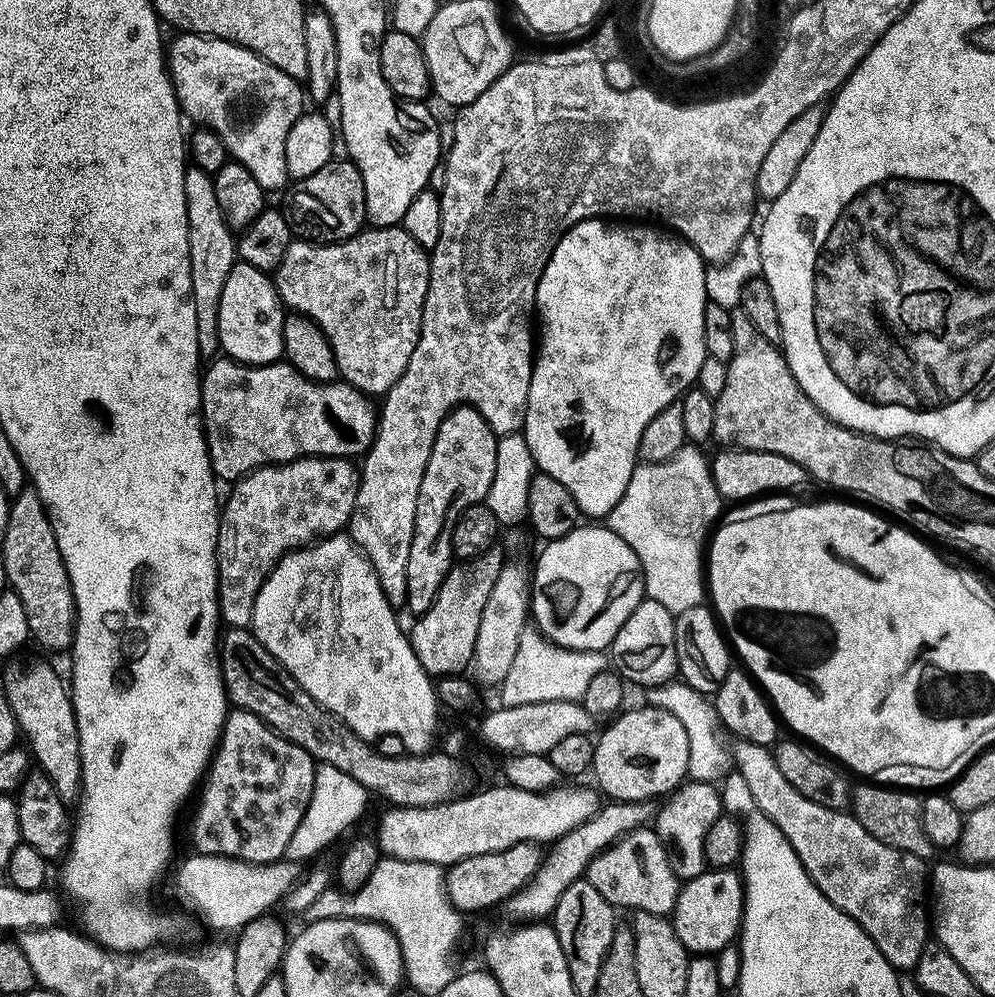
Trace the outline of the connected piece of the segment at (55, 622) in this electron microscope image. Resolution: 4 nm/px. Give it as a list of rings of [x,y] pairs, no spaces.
[[[25,490],[21,496],[12,500],[10,530],[6,530],[2,558],[6,562],[11,591],[16,592],[18,598],[22,598],[22,606],[26,606],[26,622],[30,622],[31,639],[37,640],[42,647],[49,648],[52,652],[67,653],[76,641],[76,599],[70,586],[70,574],[66,570],[62,550],[58,550],[58,538],[54,538],[54,526],[50,522],[42,498],[34,490]]]

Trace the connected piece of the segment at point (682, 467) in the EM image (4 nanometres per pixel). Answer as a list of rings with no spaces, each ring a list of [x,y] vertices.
[[[686,446],[670,462],[661,464],[641,463],[630,478],[630,486],[618,502],[618,506],[606,518],[607,527],[612,529],[642,562],[644,571],[644,591],[647,599],[666,606],[673,616],[681,616],[686,610],[701,607],[706,600],[706,545],[710,533],[717,527],[722,501],[718,486],[712,477],[709,457],[703,456],[696,446]]]

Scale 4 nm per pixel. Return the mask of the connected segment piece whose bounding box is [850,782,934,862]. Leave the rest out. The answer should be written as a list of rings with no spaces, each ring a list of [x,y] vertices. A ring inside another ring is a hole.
[[[864,782],[852,794],[851,811],[856,820],[878,842],[894,846],[906,854],[914,854],[919,860],[931,861],[934,849],[930,838],[926,838],[926,826],[922,826],[922,800],[915,792],[905,792],[894,788],[882,788],[872,782]]]

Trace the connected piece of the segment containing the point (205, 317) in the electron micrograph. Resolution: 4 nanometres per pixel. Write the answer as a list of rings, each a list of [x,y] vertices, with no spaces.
[[[195,166],[189,167],[186,174],[186,210],[190,230],[190,278],[194,278],[194,310],[198,310],[200,355],[212,358],[221,351],[222,294],[238,263],[238,236],[226,222],[222,206],[218,206],[215,179]]]

